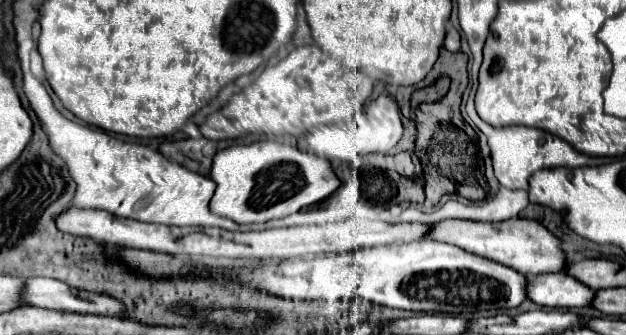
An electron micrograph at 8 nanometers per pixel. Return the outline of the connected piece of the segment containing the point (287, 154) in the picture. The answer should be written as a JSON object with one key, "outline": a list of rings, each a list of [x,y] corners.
{"outline":[[[272,139],[218,151],[214,155],[210,175],[218,185],[210,201],[210,211],[240,225],[284,219],[330,197],[340,187],[340,179],[332,171],[330,161],[308,151],[300,151],[296,145]]]}

